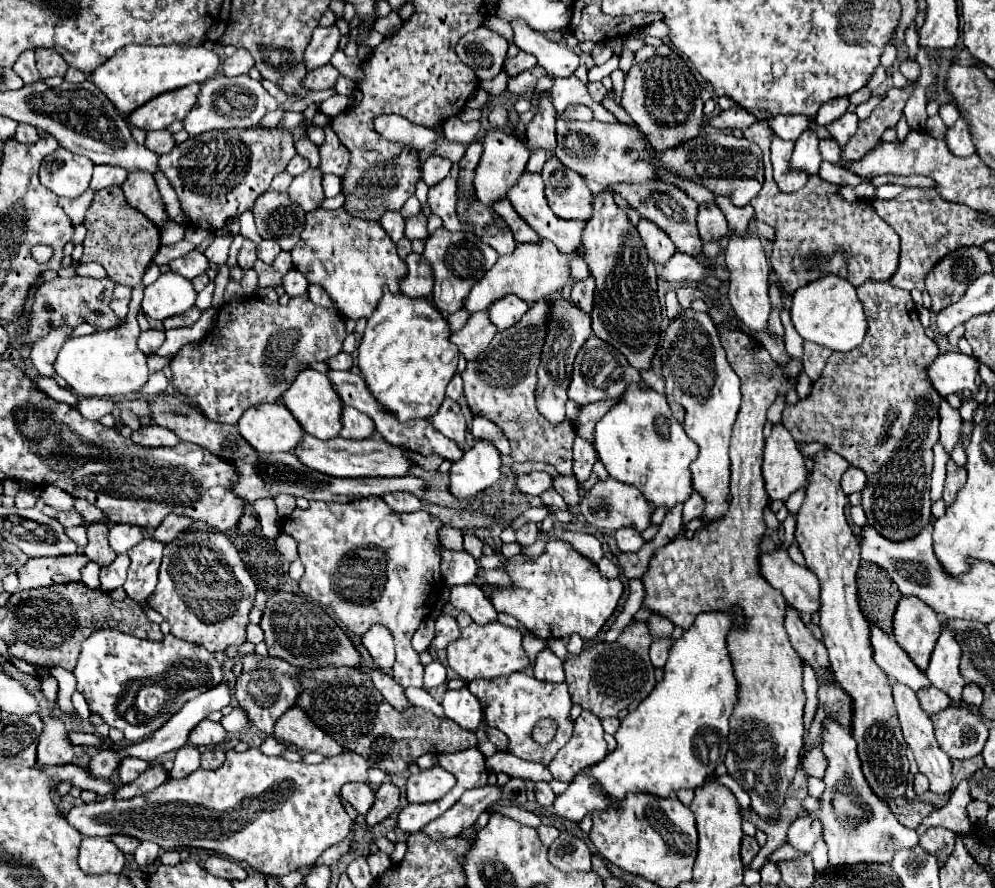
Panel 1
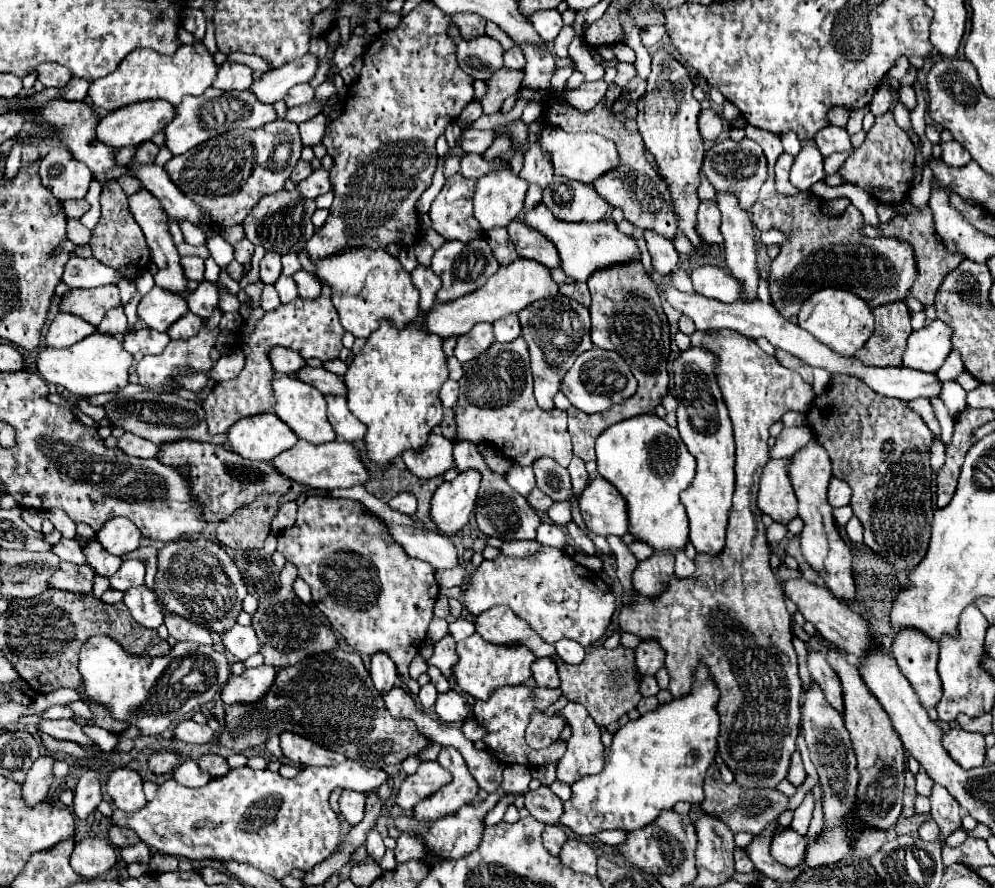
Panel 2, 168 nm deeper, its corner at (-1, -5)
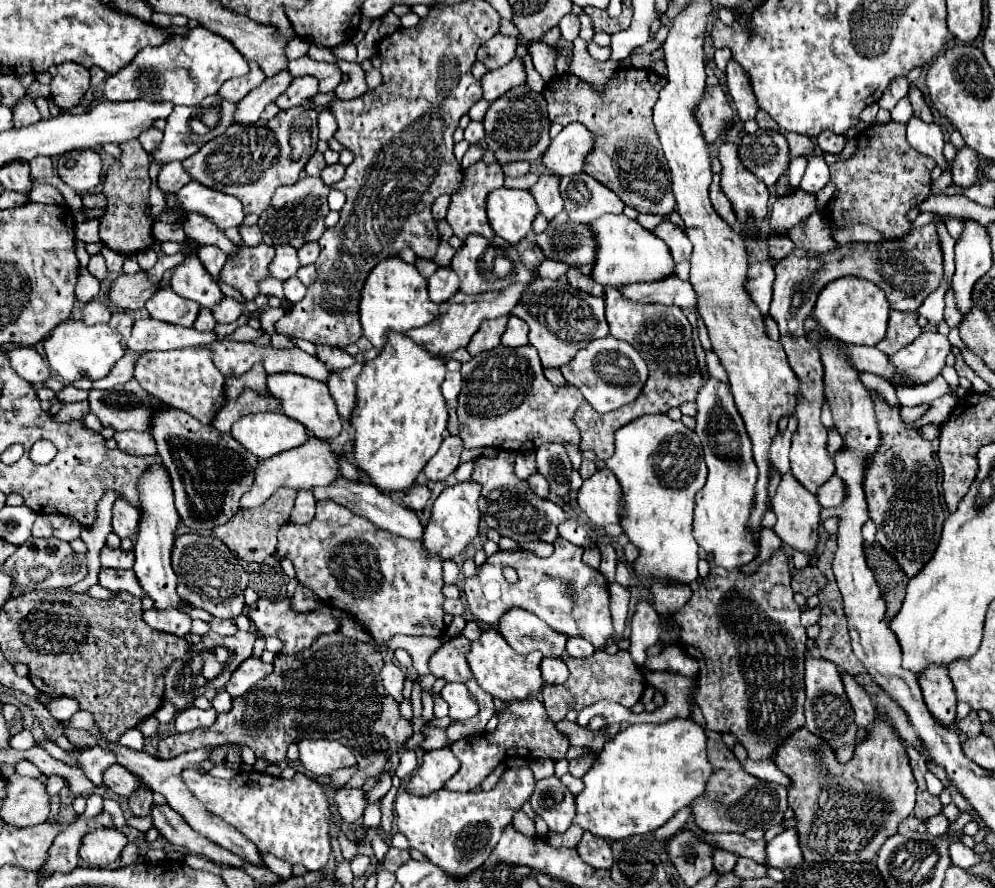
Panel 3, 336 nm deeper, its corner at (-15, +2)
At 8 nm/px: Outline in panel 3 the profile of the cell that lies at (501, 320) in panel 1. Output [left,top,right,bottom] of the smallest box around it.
[502,316,528,346]

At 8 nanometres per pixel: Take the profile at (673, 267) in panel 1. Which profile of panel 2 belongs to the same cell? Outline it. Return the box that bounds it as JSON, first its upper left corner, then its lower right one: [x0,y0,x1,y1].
[690,265,746,303]

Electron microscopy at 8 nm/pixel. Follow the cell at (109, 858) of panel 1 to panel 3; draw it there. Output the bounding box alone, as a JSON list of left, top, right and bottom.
[80,828,128,868]

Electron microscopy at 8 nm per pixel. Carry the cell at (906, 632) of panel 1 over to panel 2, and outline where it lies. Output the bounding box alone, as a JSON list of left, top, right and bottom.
[892,629,942,707]

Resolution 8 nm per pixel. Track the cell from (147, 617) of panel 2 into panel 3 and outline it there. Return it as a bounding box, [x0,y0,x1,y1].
[144,608,190,636]

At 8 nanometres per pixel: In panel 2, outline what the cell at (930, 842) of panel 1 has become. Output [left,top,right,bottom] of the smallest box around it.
[918,819,940,841]

